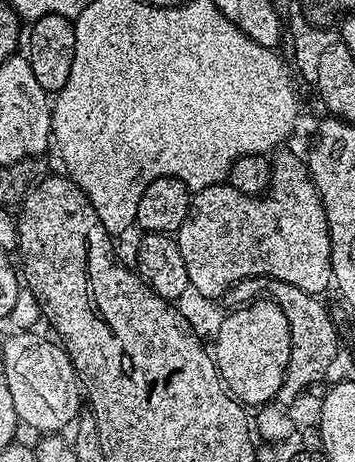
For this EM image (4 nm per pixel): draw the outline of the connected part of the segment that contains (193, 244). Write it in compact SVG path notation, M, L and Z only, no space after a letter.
M289 148L278 149L272 155L269 188L263 196L244 194L228 184L198 190L192 195L187 220L183 220L175 237L187 268L189 285L195 292L203 292L203 296L221 300L237 282L248 278L283 280L314 296L324 295L324 290L331 286L331 240L321 197L309 176L308 165L285 149Z

